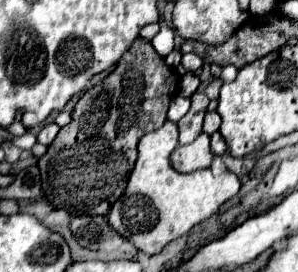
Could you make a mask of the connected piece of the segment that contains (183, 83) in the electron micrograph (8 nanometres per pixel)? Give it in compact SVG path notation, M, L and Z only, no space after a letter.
M194 73L184 75L184 77L180 79L180 95L182 95L182 97L192 97L192 95L196 93L198 85L200 85L200 79L198 79Z

